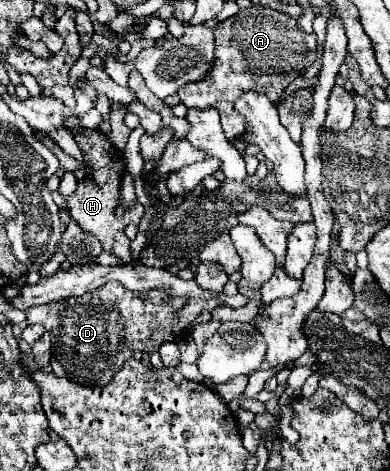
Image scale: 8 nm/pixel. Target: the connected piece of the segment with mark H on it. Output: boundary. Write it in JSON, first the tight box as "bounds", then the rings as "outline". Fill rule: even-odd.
{"bounds":[39,128,145,262],"outline":[[[87,128],[87,134],[83,134],[83,138],[75,138],[75,142],[79,144],[81,152],[83,152],[83,164],[71,156],[67,156],[65,152],[59,150],[59,146],[55,146],[47,134],[39,134],[39,139],[57,158],[59,158],[60,167],[66,171],[83,170],[83,166],[89,166],[91,172],[93,172],[93,178],[85,178],[79,186],[77,186],[77,192],[67,198],[67,208],[71,212],[71,218],[89,234],[97,236],[99,242],[103,244],[103,250],[117,256],[121,262],[133,262],[133,256],[131,256],[131,240],[125,236],[125,226],[129,222],[139,222],[141,214],[145,212],[145,208],[137,202],[135,206],[131,206],[125,216],[121,218],[115,218],[115,208],[117,208],[117,198],[119,198],[119,184],[121,184],[121,176],[123,176],[123,170],[125,170],[125,158],[123,154],[109,142],[109,138],[97,130],[89,130]]]}

